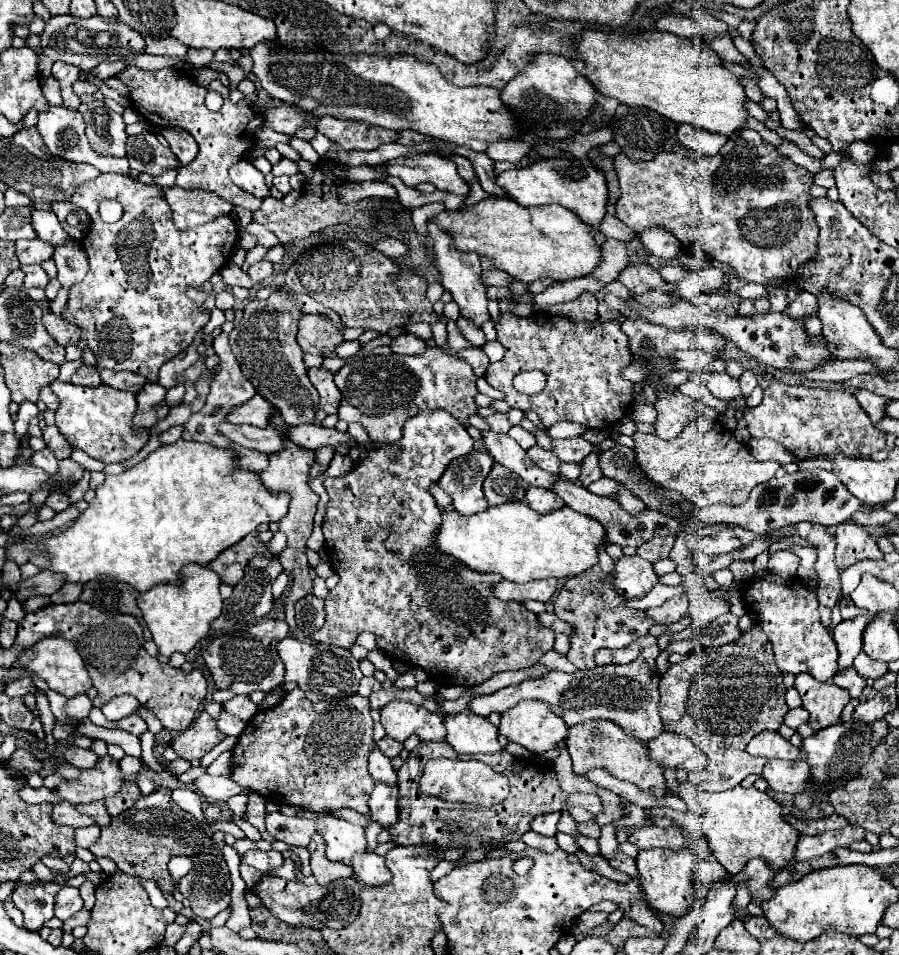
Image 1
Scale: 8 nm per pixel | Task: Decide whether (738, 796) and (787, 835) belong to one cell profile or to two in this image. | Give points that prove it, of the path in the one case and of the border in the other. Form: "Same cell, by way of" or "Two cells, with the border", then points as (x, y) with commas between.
Same cell, by way of (764, 822)

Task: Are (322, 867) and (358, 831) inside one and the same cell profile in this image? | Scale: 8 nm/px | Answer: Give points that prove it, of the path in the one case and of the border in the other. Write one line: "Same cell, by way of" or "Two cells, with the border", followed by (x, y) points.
Two cells, with the border (316, 831), (323, 834), (326, 841), (325, 857), (332, 862), (339, 862), (352, 867)

